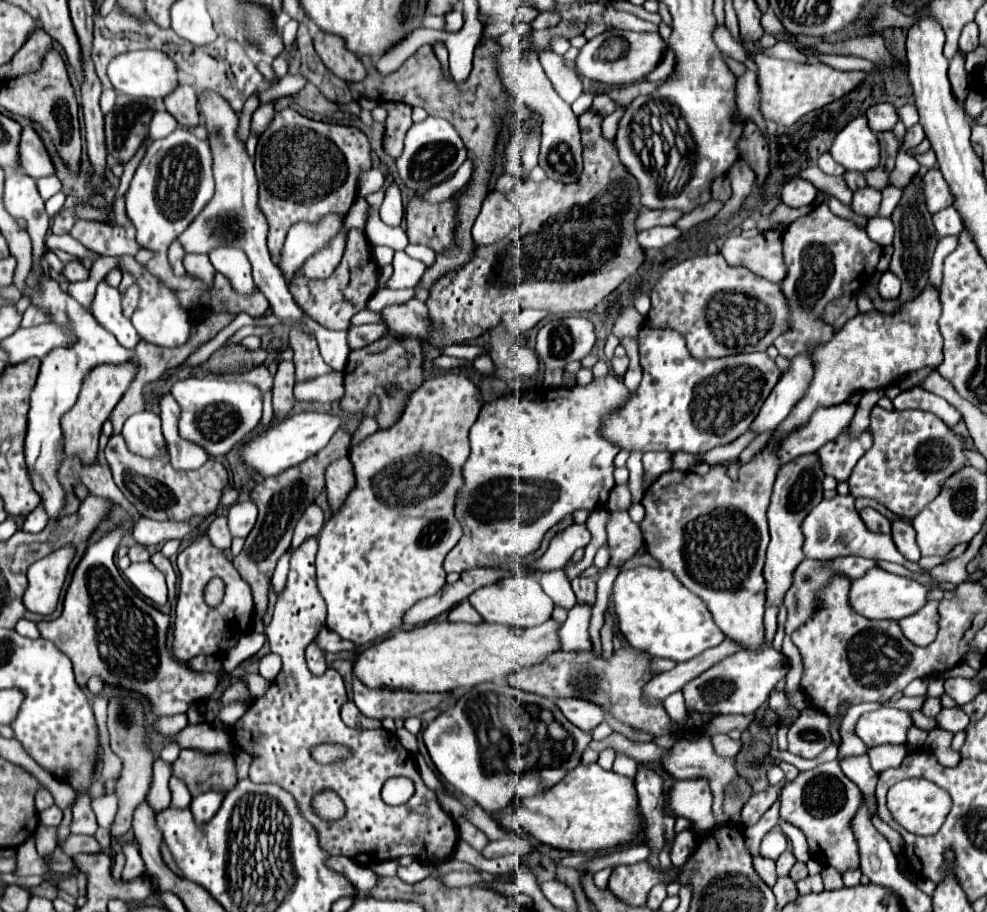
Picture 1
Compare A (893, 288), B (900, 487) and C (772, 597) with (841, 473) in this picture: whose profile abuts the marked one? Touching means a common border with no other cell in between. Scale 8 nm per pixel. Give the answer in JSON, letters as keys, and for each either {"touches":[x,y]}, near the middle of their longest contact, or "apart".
{"A":"apart","B":{"touches":[864,454]},"C":{"touches":[820,464]}}

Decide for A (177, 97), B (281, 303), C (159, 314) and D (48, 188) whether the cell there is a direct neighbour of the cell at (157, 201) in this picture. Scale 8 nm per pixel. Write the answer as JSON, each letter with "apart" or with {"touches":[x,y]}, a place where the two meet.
{"A":{"touches":[188,128]},"B":{"touches":[214,184]},"C":{"touches":[170,291]},"D":"apart"}

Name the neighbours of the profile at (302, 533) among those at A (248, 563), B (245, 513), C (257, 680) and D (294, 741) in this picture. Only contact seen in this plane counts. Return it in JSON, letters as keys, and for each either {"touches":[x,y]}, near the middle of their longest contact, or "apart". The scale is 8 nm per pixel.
{"A":{"touches":[297,523]},"B":"apart","C":"apart","D":{"touches":[303,542]}}

